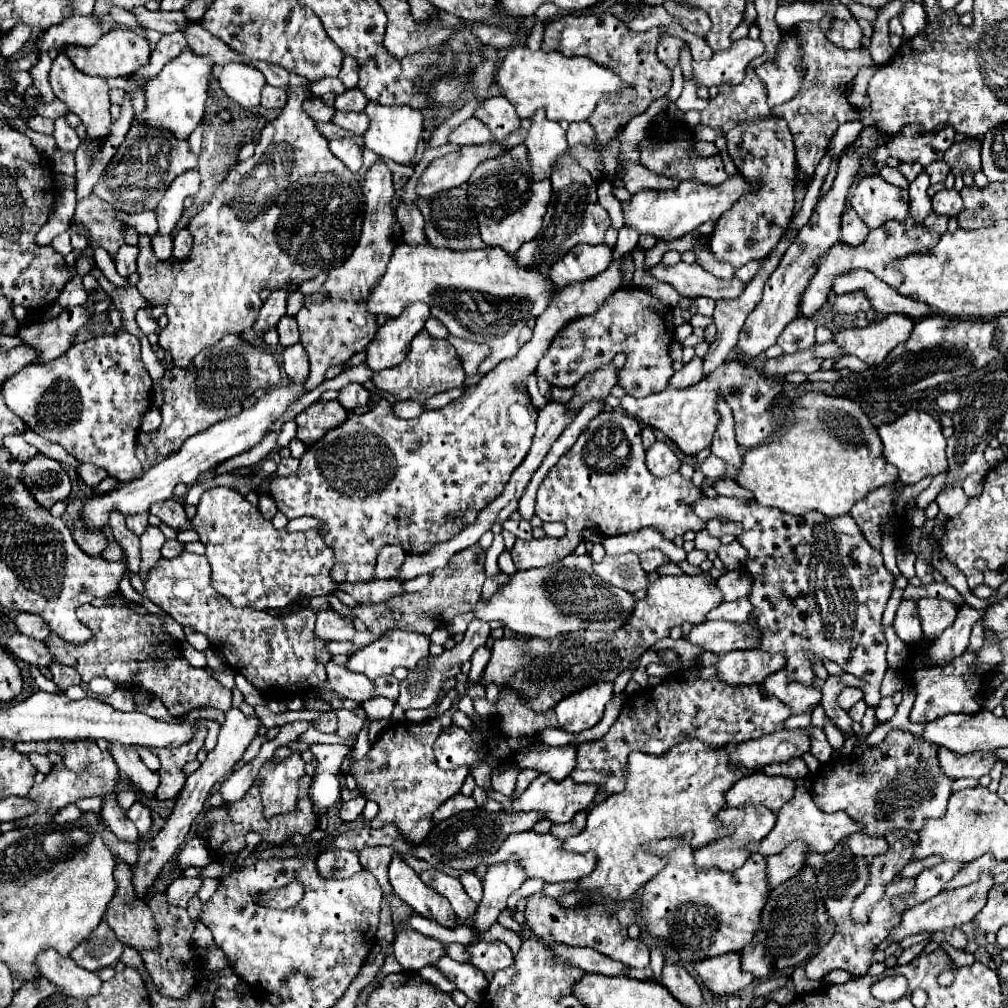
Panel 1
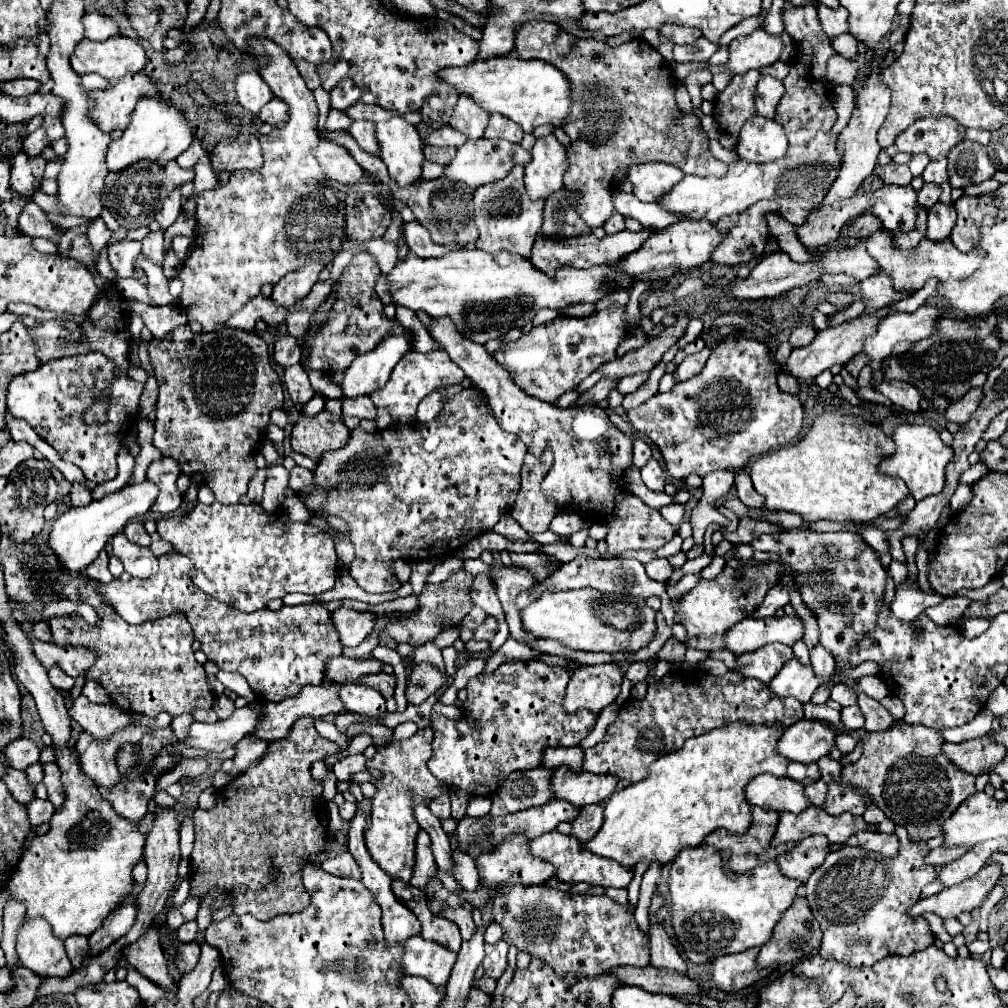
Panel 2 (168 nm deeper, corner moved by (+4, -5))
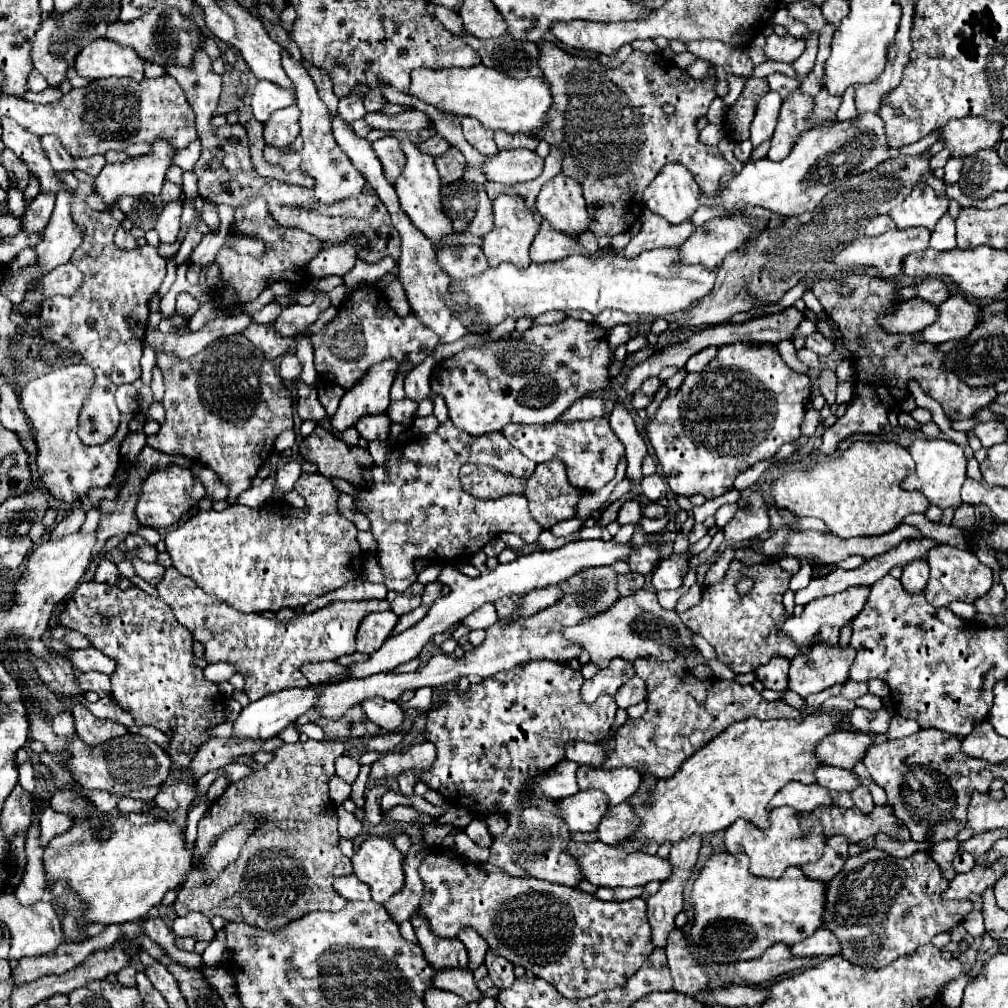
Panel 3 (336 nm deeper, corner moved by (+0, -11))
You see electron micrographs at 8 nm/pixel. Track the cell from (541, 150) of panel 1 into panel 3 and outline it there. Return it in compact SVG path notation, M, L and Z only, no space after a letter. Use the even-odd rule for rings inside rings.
M553 178L537 196L537 212L557 230L569 238L587 232L591 216L577 182L571 178Z

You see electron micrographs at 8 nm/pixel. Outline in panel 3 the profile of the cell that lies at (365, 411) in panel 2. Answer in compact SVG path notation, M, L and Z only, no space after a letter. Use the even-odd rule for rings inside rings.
M379 414L379 416L367 416L361 418L357 422L357 432L365 438L365 440L381 440L385 442L389 438L389 428L391 428L391 420L387 414Z

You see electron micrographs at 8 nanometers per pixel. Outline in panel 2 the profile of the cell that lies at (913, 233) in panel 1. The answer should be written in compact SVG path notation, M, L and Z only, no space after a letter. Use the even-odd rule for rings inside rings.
M877 230L871 236L867 236L863 242L865 242L869 256L879 264L879 270L893 280L893 288L897 292L917 292L925 284L925 280L931 276L939 278L941 282L943 280L963 280L963 278L971 276L975 272L975 268L979 268L979 262L983 258L983 252L975 252L975 250L971 250L969 254L961 254L959 250L955 250L955 246L951 244L949 238L945 238L945 240L923 238L915 248L899 248L893 242L893 232Z

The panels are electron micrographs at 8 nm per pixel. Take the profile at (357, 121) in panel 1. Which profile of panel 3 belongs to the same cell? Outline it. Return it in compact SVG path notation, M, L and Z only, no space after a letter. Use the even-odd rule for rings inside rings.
M385 136L385 138L379 138L377 142L373 142L373 150L383 164L385 178L391 184L395 184L395 180L399 178L399 174L403 172L403 166L405 166L405 152L401 148L401 142L395 136Z

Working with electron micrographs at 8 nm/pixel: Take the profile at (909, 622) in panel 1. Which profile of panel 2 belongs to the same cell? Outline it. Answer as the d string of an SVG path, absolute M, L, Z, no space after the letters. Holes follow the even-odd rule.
M903 582L897 586L895 600L891 604L891 612L901 620L901 622L913 622L919 618L923 608L939 604L939 600L944 600L943 596L935 594L925 594L917 588L915 582Z

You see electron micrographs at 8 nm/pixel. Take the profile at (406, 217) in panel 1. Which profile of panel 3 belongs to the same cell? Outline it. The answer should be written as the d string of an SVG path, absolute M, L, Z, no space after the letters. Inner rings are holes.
M477 246L445 248L437 252L437 258L451 278L471 278L483 274L489 268L483 250Z

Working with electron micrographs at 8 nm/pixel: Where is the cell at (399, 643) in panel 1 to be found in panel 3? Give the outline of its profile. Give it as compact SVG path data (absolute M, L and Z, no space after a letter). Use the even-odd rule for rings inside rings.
M307 662L301 666L303 676L315 686L315 684L323 684L331 678L341 678L345 674L345 666L337 664L337 662Z

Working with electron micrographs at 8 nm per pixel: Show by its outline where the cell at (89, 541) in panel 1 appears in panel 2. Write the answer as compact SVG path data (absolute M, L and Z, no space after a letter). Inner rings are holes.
M103 550L103 552L99 552L99 556L83 570L83 574L89 576L89 578L93 578L93 580L97 580L97 582L111 582L113 576L111 576L107 564L109 564L109 556L107 556L107 552Z

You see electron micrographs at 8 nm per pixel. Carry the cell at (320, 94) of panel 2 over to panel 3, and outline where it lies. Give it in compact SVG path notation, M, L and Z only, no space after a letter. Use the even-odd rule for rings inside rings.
M303 58L303 64L305 64L307 72L311 74L311 78L313 78L315 86L317 86L317 90L319 90L321 100L327 104L329 112L333 114L333 110L337 110L337 104L339 104L339 98L337 98L337 96L335 96L335 92L333 92L333 80L329 78L329 74L327 74L325 70L317 68L313 62L309 62L309 60L305 60L305 58Z

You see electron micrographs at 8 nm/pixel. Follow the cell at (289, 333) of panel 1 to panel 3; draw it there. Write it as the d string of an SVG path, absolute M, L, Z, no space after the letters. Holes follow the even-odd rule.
M289 352L289 354L285 354L285 356L281 358L279 374L281 374L283 380L289 380L289 382L293 382L293 380L299 378L299 374L301 374L301 364L299 364L299 360L297 360L295 354Z

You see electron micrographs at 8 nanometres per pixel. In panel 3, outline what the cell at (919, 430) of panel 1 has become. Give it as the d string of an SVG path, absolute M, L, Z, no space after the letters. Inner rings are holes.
M917 438L911 448L909 448L913 460L917 462L917 470L915 474L909 474L903 480L903 488L907 490L919 490L927 496L927 500L939 508L959 508L961 502L961 486L965 482L965 456L963 456L963 448L955 442L949 440L925 440L925 438Z

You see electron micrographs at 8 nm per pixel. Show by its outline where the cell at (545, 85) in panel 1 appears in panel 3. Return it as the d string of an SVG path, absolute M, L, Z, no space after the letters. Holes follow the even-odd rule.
M483 64L473 66L471 70L463 70L463 68L413 70L411 86L407 94L443 112L449 112L455 116L471 116L471 118L477 118L485 128L503 130L509 134L515 134L515 132L531 134L533 130L543 126L543 118L547 116L547 110L553 106L551 88L547 82L539 78L517 80L493 68L487 68Z

